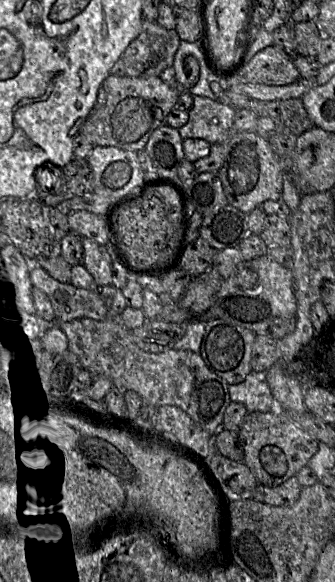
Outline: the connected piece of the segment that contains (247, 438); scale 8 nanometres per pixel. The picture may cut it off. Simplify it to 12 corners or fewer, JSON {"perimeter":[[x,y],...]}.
{"perimeter":[[285,411],[249,412],[236,435],[258,484],[297,475],[319,442]]}

